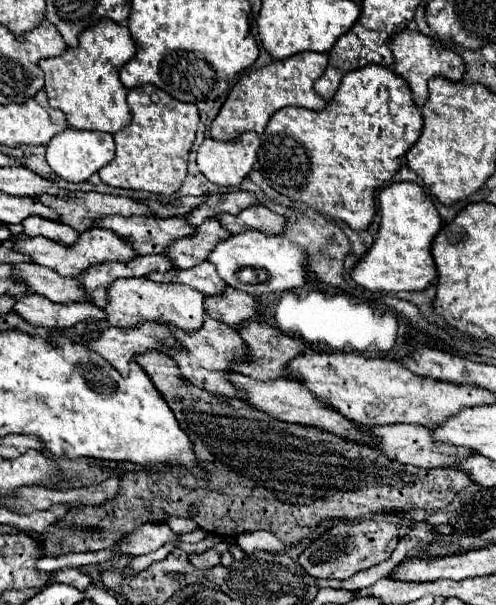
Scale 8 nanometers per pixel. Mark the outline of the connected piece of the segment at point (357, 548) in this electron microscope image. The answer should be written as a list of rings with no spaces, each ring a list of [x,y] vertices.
[[[363,519],[359,523],[337,523],[327,529],[319,539],[305,547],[299,555],[299,565],[311,577],[335,577],[335,579],[349,579],[359,571],[365,571],[373,565],[379,565],[391,557],[399,541],[399,531],[393,523],[387,521],[373,521]]]

